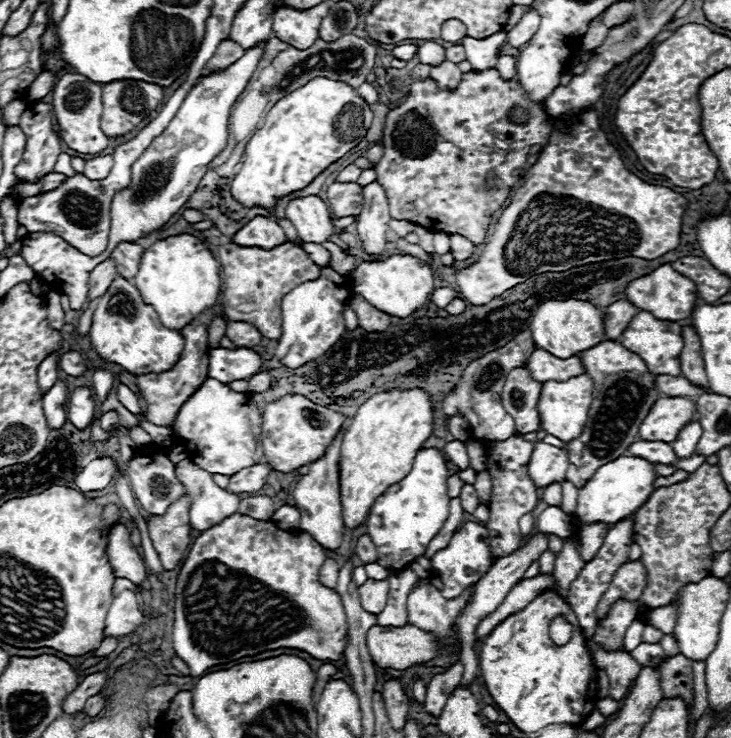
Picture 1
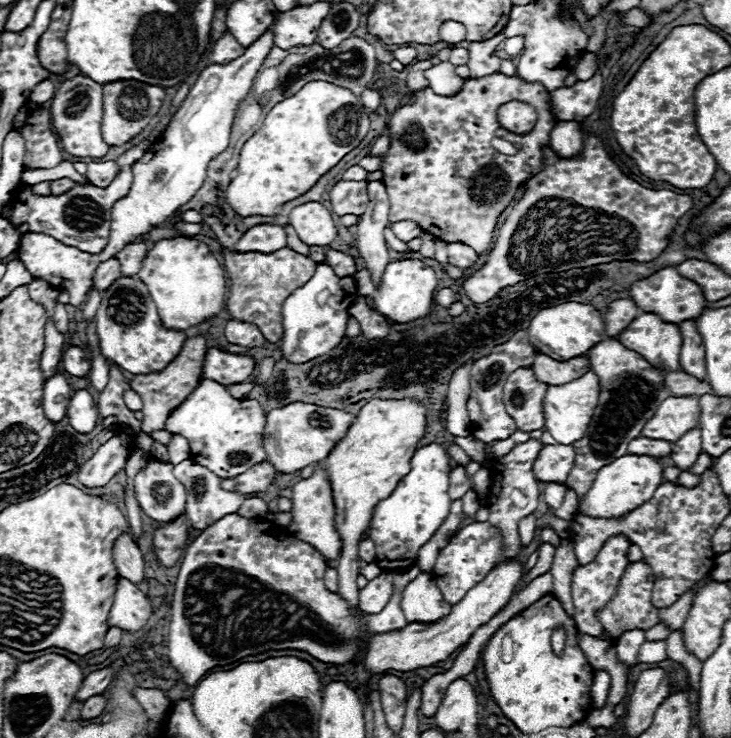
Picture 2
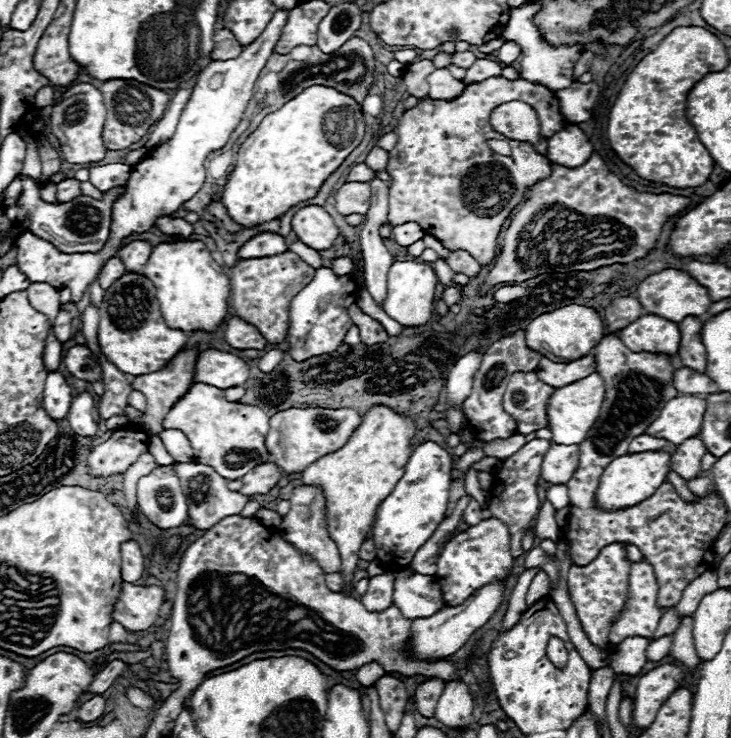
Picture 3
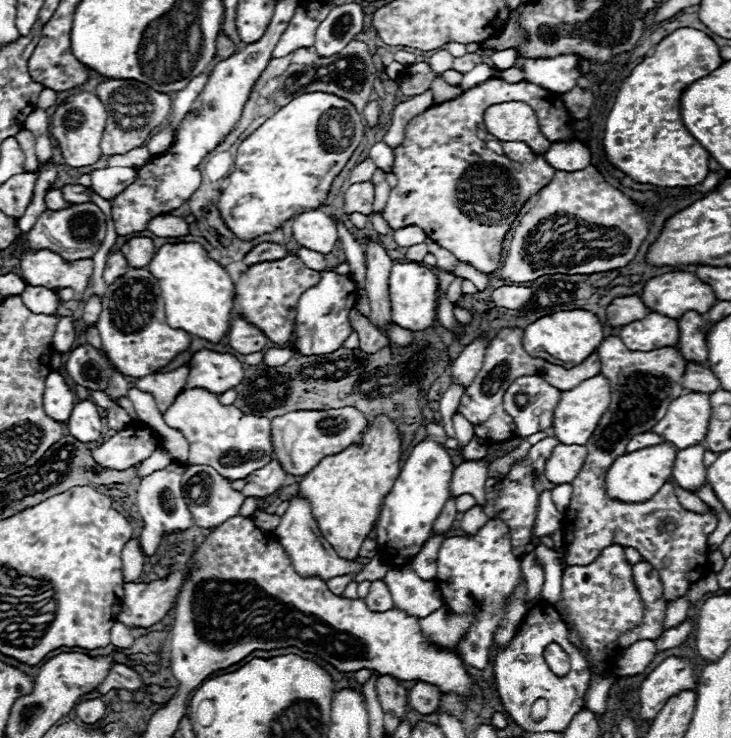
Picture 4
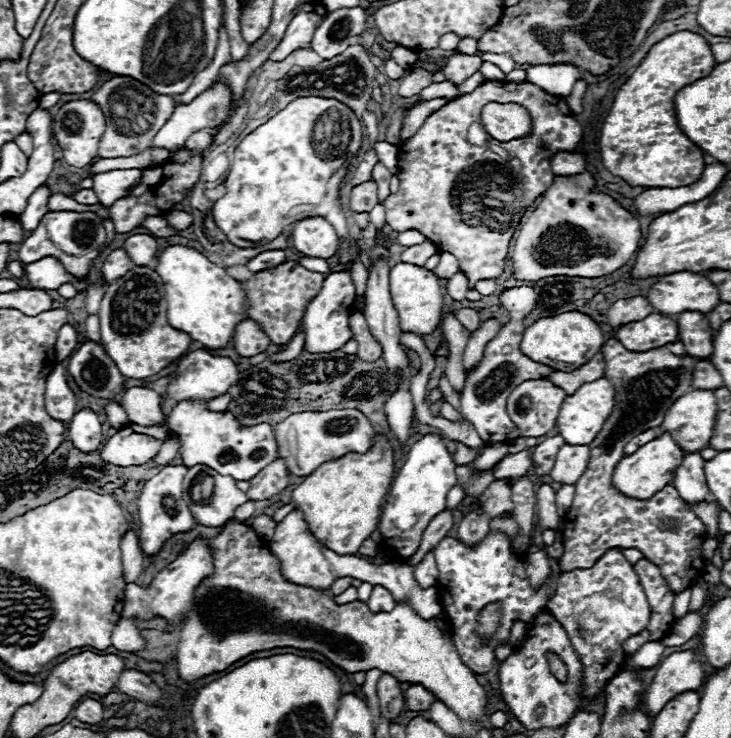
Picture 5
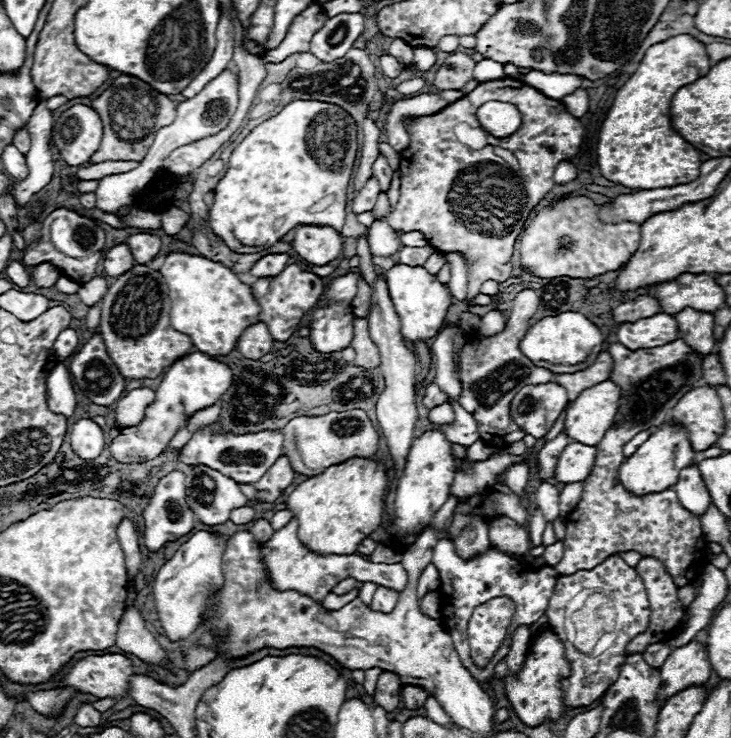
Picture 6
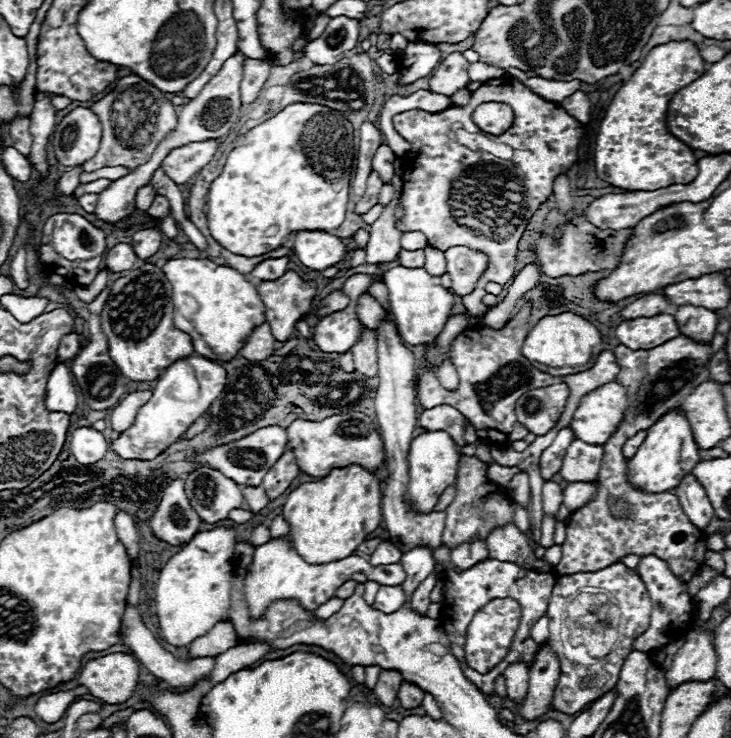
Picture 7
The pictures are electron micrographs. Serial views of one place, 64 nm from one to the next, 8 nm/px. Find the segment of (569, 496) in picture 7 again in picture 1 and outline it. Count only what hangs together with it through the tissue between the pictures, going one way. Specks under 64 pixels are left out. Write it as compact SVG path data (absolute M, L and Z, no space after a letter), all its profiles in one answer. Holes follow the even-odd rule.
M550 484L550 486L546 486L544 488L544 494L542 494L542 500L550 506L550 504L554 504L554 506L560 506L562 504L562 488L560 488L560 484Z

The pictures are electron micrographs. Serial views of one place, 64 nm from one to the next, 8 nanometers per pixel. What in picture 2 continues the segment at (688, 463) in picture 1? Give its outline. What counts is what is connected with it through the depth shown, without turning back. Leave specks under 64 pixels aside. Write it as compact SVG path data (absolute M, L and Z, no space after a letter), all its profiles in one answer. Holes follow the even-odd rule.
M702 452L702 454L698 456L698 460L690 466L690 472L692 472L692 474L702 474L702 472L704 472L706 468L710 468L712 464L714 464L714 460L712 460L708 454Z

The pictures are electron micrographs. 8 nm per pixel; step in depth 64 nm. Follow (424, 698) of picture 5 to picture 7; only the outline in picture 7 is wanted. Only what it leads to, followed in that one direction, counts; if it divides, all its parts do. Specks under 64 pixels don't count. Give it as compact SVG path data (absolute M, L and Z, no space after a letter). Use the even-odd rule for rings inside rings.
M404 682L402 688L398 690L398 700L404 708L418 708L422 704L422 698L424 698L424 690L418 688L416 684L410 684L410 682Z

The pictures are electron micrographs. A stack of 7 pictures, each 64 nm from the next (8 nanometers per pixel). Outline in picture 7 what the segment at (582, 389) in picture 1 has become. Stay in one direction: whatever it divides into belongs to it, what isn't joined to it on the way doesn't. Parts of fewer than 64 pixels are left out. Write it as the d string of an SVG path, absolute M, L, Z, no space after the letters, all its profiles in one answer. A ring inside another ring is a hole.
M604 384L588 392L576 408L570 428L586 444L604 444L618 428L626 410L626 390L616 384Z

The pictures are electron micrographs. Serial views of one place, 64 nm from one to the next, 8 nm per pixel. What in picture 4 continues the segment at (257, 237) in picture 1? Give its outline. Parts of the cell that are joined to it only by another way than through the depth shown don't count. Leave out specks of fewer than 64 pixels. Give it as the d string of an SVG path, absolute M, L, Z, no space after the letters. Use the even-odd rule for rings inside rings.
M260 242L256 244L246 256L244 256L244 264L250 266L250 264L258 264L258 262L270 262L270 260L280 260L282 256L286 256L286 248L282 244L276 244L276 242Z

